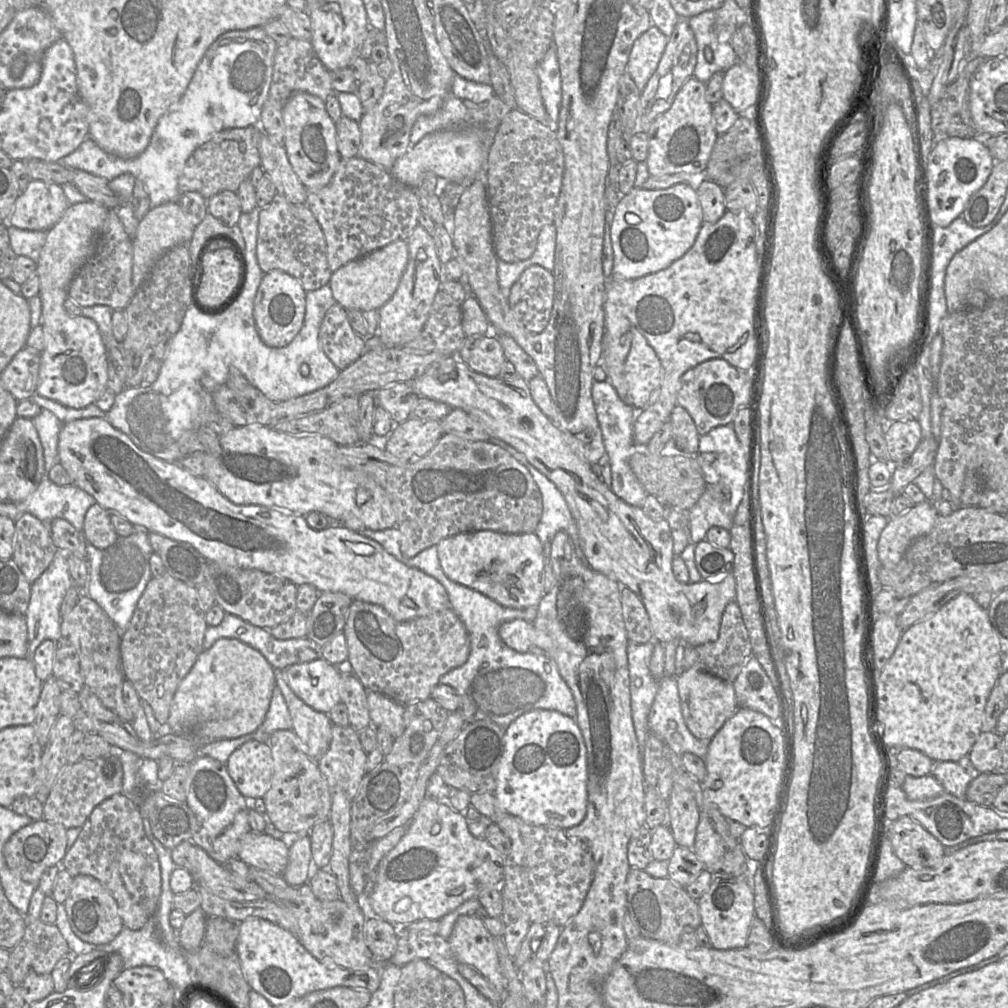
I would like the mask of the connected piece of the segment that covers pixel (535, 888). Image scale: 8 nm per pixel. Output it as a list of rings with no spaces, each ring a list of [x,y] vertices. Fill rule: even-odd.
[[[485,792],[472,794],[470,798],[470,805],[482,815],[490,818],[492,822],[497,824],[511,840],[511,851],[507,856],[504,857],[503,894],[506,895],[523,913],[528,916],[531,923],[552,923],[560,927],[564,927],[580,911],[594,878],[595,863],[589,846],[580,839],[568,839],[566,837],[565,830],[563,829],[528,824],[519,817],[507,813],[499,807],[493,793]]]

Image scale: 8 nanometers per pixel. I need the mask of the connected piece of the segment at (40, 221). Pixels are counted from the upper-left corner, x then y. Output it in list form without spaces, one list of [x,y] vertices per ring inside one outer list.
[[[32,179],[27,189],[18,196],[9,223],[24,230],[48,231],[60,220],[69,205],[61,185]]]

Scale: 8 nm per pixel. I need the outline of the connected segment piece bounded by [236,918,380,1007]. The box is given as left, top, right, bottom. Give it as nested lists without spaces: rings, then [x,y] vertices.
[[[248,918],[241,922],[236,952],[251,990],[261,994],[274,1007],[290,1003],[308,993],[337,986],[373,993],[380,984],[377,966],[342,968],[321,962],[302,946],[293,933],[262,918]]]

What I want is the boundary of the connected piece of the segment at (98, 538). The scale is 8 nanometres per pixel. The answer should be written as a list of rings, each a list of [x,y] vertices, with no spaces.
[[[95,502],[84,517],[82,535],[85,540],[98,549],[106,549],[118,538],[110,521],[110,512]]]

